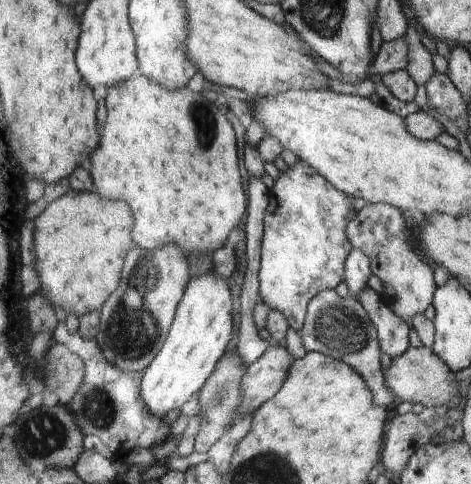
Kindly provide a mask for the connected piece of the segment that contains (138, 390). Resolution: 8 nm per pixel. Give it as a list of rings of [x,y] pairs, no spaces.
[[[66,321],[60,322],[54,334],[55,342],[68,345],[78,353],[87,364],[84,384],[73,398],[70,408],[77,416],[77,423],[85,434],[98,436],[112,452],[118,450],[156,449],[172,437],[164,419],[154,414],[146,404],[142,394],[145,371],[125,371],[108,360],[97,337],[87,337],[80,329],[70,330]]]

